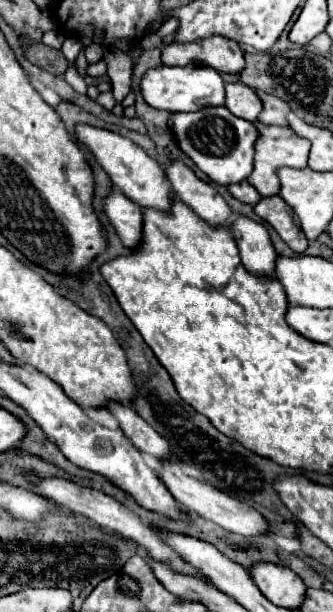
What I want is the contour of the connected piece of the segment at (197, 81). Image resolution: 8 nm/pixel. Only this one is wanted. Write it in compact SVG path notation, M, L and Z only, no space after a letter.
M160 66L142 76L142 96L158 110L168 112L198 112L204 108L224 106L224 80L220 72L208 66Z

